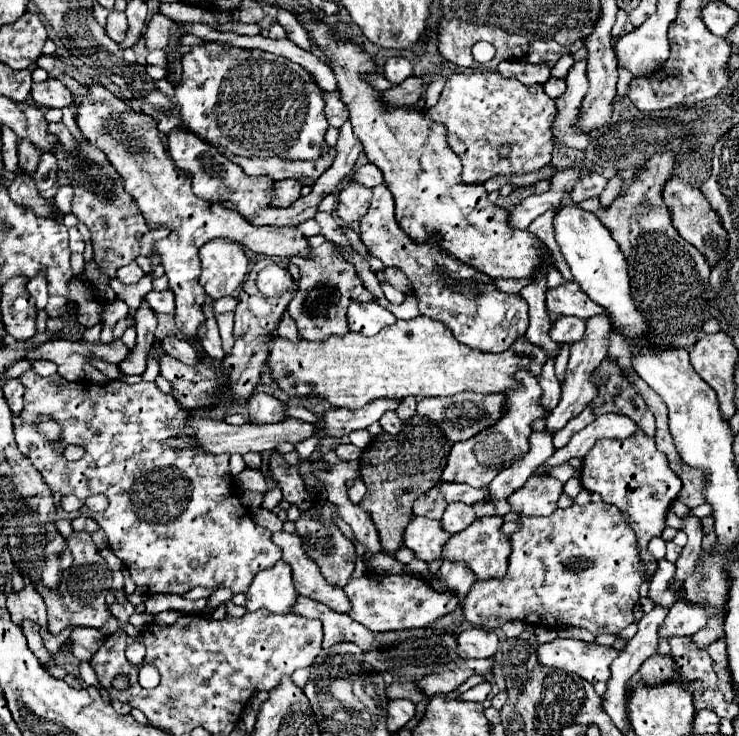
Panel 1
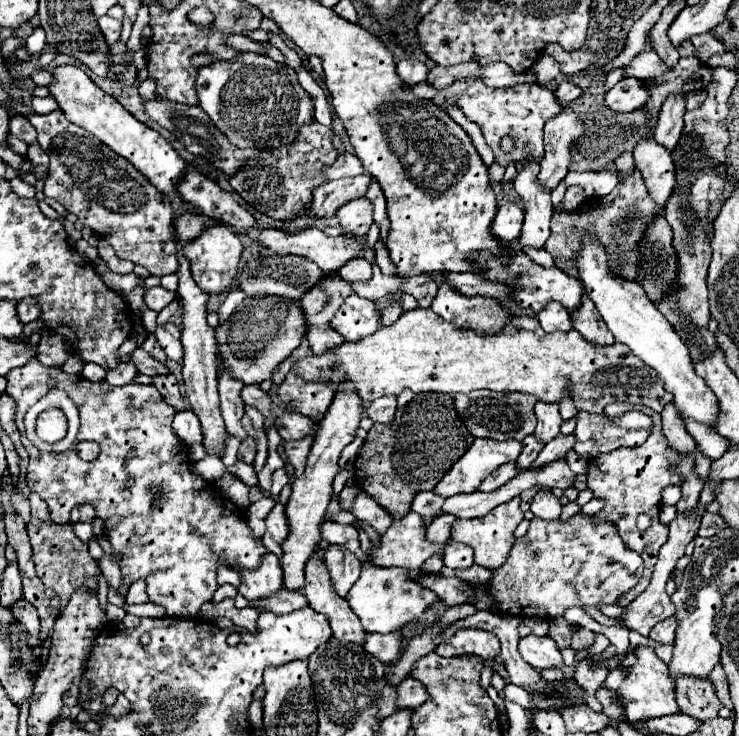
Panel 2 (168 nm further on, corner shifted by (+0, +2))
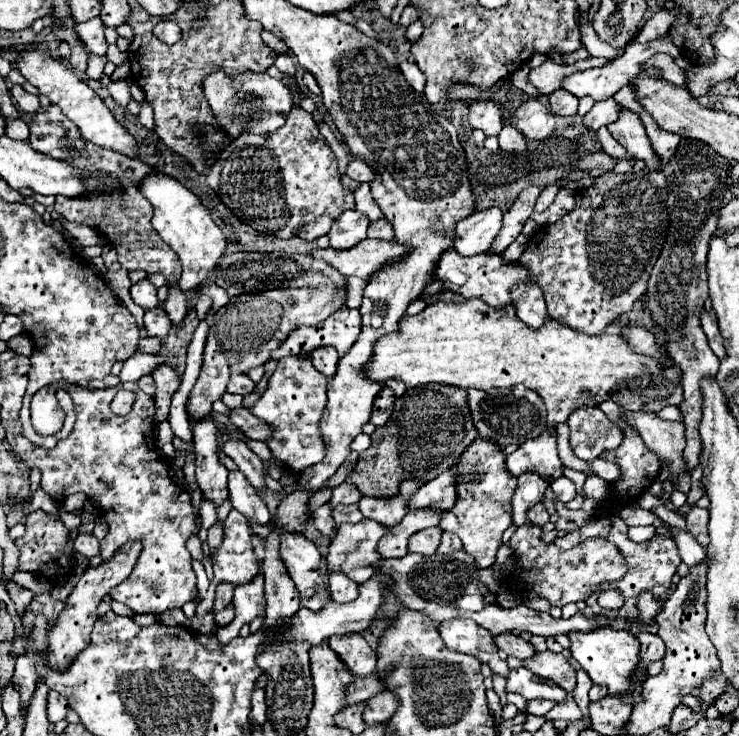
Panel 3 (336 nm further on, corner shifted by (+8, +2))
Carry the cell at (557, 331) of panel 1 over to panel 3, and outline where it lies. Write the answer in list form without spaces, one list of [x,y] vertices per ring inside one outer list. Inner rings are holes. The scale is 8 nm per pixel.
[[[532,283],[532,285],[518,285],[510,291],[514,307],[516,307],[516,315],[530,327],[540,327],[544,323],[544,319],[548,317],[546,311],[546,303],[542,297],[542,289]]]

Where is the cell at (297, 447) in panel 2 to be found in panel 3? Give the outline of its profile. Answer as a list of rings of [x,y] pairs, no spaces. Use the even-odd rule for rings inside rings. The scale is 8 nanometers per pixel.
[[[290,355],[278,361],[274,375],[268,379],[264,395],[250,407],[254,417],[266,421],[274,429],[274,437],[264,441],[272,451],[272,457],[296,473],[320,463],[326,457],[326,443],[322,441],[318,427],[326,407],[326,385],[328,379],[314,369],[310,357]]]

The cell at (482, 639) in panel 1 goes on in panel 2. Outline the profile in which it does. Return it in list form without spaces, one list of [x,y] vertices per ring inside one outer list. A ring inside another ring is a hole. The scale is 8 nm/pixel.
[[[460,629],[448,641],[448,645],[440,643],[434,651],[442,657],[456,657],[462,653],[470,653],[470,655],[478,655],[482,659],[494,659],[500,653],[500,641],[498,641],[498,637],[494,637],[488,631]]]

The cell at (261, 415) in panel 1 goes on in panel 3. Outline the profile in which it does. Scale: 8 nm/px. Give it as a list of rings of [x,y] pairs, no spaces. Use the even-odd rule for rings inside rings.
[[[232,373],[228,381],[228,393],[238,393],[238,395],[248,395],[254,389],[254,381],[244,375],[244,373]]]

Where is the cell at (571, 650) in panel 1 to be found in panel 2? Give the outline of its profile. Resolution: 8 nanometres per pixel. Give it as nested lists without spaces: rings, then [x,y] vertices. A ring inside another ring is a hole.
[[[536,635],[522,637],[518,651],[520,651],[522,659],[528,661],[530,665],[534,665],[534,669],[538,669],[538,671],[564,667],[562,653],[560,653],[556,641],[548,635],[546,637],[536,637]]]

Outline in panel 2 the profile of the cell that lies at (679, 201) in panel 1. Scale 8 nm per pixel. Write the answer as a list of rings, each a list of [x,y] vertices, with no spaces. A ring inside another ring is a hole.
[[[640,131],[642,139],[634,147],[634,161],[636,169],[640,169],[644,183],[648,187],[650,197],[656,201],[656,205],[666,207],[668,197],[674,193],[674,161],[670,153],[662,145],[658,145],[652,137],[646,137],[646,131]]]

